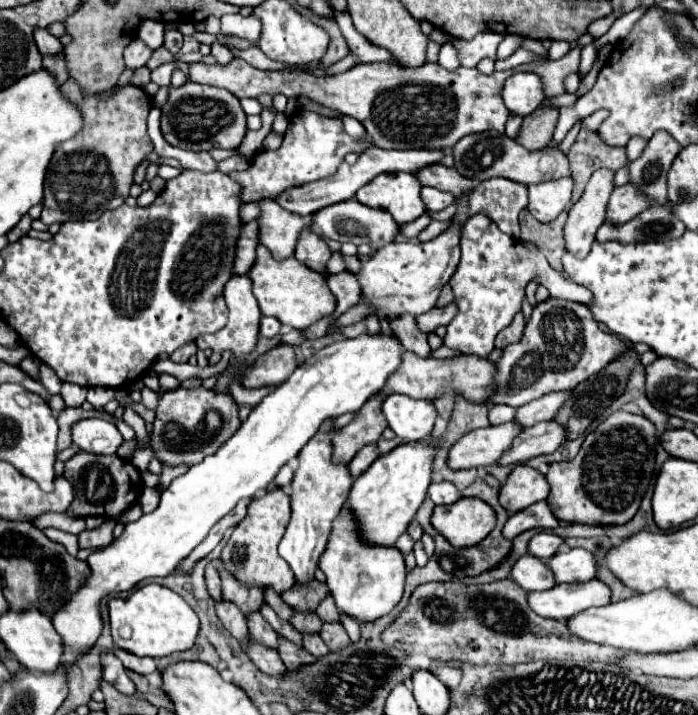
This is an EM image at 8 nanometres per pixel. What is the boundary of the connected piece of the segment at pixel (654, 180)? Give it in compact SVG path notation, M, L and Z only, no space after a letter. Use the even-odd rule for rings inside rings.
M658 131L642 151L642 155L628 165L630 183L650 195L654 203L664 205L666 199L666 173L682 147L666 133Z

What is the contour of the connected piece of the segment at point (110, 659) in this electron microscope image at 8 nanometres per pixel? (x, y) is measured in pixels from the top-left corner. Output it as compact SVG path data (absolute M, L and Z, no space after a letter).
M102 651L100 655L100 663L102 663L102 677L114 685L120 693L124 695L134 695L136 687L130 681L130 677L126 675L124 665L120 663L120 659L114 655L114 651Z

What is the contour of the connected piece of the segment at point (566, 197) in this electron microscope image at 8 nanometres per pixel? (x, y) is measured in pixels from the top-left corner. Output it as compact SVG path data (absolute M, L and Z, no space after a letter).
M562 177L556 181L542 181L528 187L528 211L540 223L554 221L570 203L572 179Z

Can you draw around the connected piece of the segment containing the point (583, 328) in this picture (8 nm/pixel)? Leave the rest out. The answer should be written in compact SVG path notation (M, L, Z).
M548 299L534 307L522 341L506 347L494 363L496 391L484 405L520 407L552 391L570 391L586 377L602 371L622 351L626 351L626 345L614 335L600 331L586 305Z

